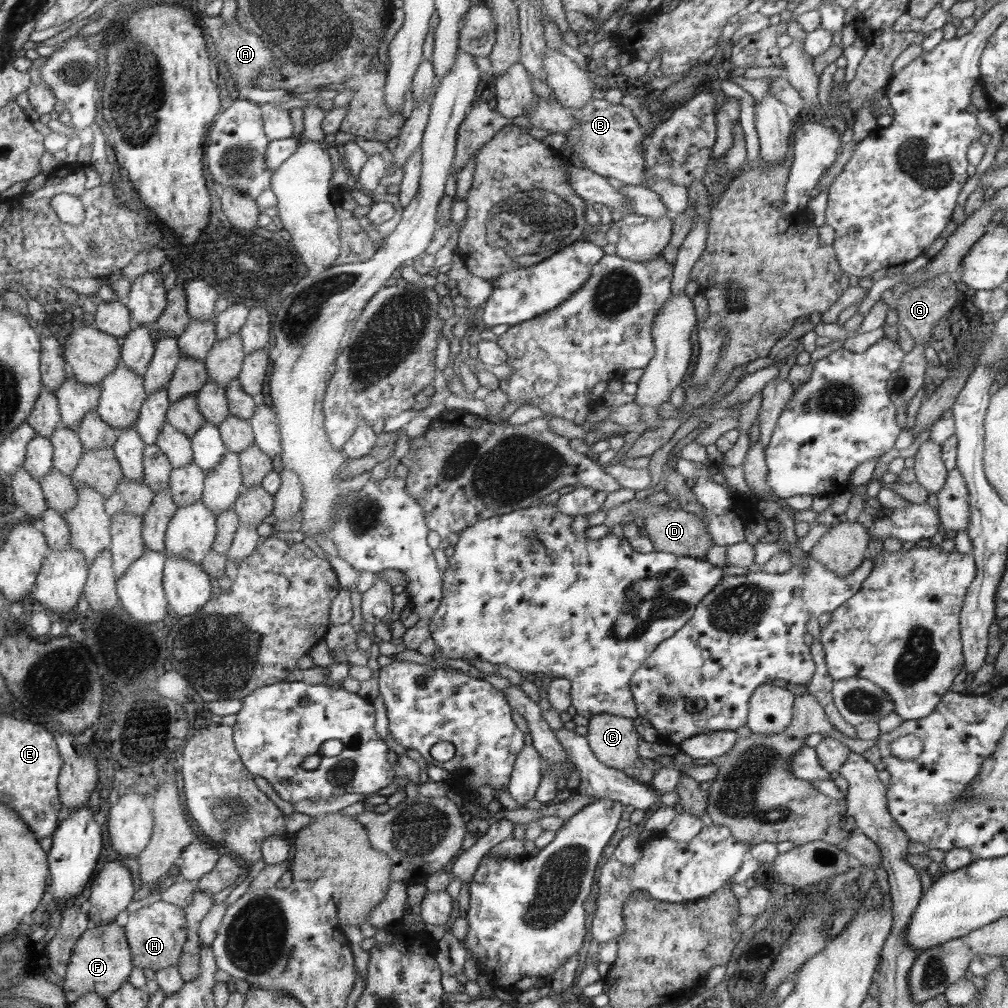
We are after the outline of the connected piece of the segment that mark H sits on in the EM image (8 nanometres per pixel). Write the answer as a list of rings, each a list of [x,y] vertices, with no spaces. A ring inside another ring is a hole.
[[[160,899],[150,906],[144,906],[130,913],[125,932],[133,955],[133,966],[143,970],[150,968],[158,972],[161,968],[178,964],[178,958],[184,952],[185,943],[188,942],[188,922],[185,910]]]

